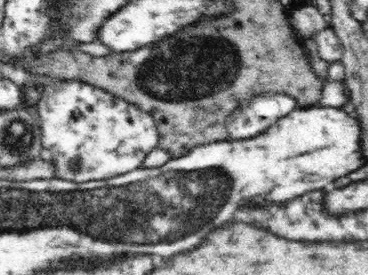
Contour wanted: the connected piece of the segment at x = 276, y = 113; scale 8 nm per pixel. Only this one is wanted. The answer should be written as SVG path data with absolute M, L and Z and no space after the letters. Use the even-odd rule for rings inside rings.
M261 93L230 115L227 122L231 140L247 140L258 137L277 123L281 117L299 108L298 102L289 95Z

